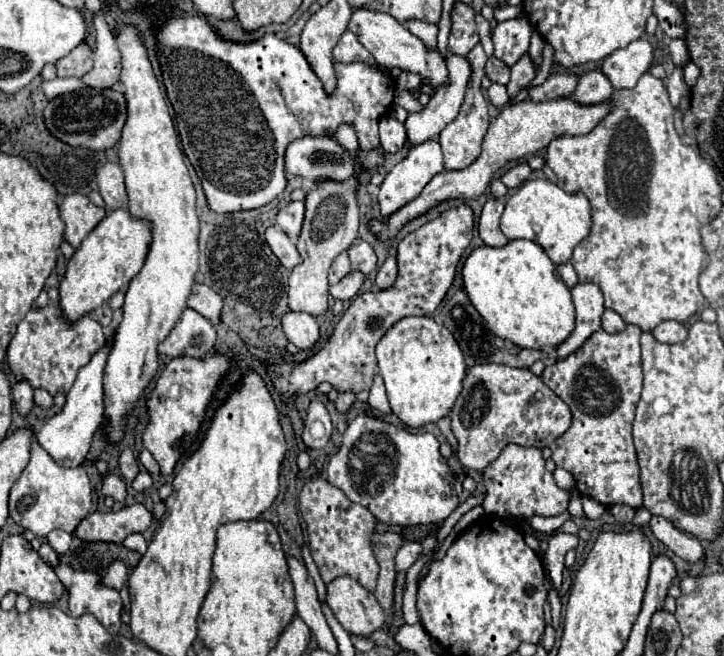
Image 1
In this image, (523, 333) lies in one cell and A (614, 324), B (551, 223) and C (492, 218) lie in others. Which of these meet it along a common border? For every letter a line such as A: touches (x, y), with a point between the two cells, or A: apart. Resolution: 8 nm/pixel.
A: apart
B: touches (538, 245)
C: touches (496, 246)

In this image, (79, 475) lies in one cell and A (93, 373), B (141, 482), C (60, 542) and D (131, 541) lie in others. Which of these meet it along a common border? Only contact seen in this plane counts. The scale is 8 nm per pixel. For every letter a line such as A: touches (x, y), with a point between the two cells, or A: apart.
A: touches (54, 459)
B: apart
C: touches (55, 529)
D: apart

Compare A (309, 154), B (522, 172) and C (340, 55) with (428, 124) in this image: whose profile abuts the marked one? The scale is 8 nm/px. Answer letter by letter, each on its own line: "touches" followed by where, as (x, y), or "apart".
A: apart
B: apart
C: apart

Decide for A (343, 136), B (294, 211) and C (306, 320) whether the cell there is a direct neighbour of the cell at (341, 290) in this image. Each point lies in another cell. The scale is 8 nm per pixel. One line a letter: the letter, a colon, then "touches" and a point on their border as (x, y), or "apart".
A: apart
B: apart
C: apart

